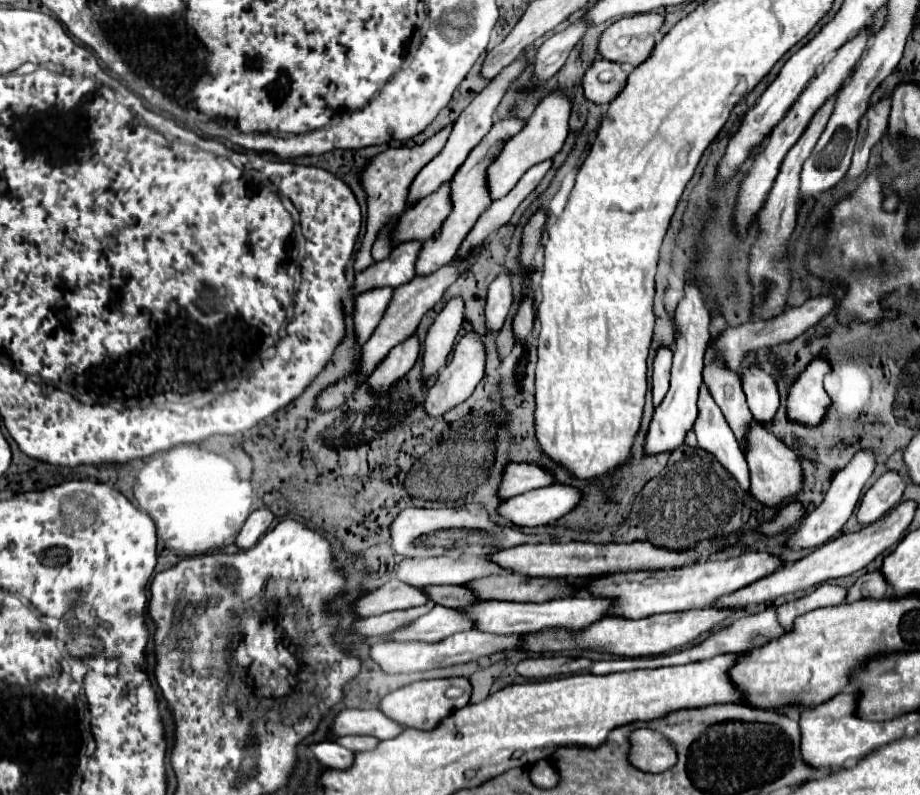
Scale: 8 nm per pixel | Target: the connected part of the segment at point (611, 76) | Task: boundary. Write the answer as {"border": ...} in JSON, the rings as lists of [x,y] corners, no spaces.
{"border":[[[605,59],[595,61],[583,77],[585,97],[595,105],[607,105],[621,93],[625,81],[627,73],[619,63],[611,63]]]}

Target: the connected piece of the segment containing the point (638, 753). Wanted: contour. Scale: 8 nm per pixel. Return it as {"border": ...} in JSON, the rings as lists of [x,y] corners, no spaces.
{"border":[[[639,729],[631,735],[631,763],[643,771],[665,771],[677,757],[667,739],[661,739],[649,729]]]}

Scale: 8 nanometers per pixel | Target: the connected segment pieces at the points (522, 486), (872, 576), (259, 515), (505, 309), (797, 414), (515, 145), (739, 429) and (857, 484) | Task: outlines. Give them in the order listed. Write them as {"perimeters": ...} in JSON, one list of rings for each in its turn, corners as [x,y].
{"perimeters":[[[[509,463],[499,495],[515,497],[539,487],[547,487],[555,481],[553,473],[539,467],[537,463]]],[[[873,571],[873,573],[865,573],[863,577],[859,577],[847,591],[847,601],[857,601],[863,597],[875,597],[881,599],[883,595],[887,595],[889,583],[883,577],[881,571]]],[[[259,507],[259,509],[255,509],[255,511],[247,517],[247,521],[245,521],[241,533],[237,535],[237,541],[235,541],[237,547],[241,547],[241,549],[253,547],[253,545],[259,541],[259,537],[269,529],[269,525],[271,525],[273,519],[275,519],[275,515],[273,515],[273,511],[271,511],[269,507]]],[[[501,271],[499,277],[489,285],[487,293],[487,327],[493,331],[499,331],[503,327],[503,321],[513,305],[513,285],[511,285],[511,273]]],[[[815,359],[793,383],[787,399],[787,415],[791,421],[817,425],[823,419],[829,407],[829,397],[823,391],[825,373],[829,373],[829,363],[825,359]]],[[[553,91],[553,93],[545,95],[539,101],[539,105],[535,107],[533,115],[525,123],[523,131],[519,131],[515,137],[511,137],[505,143],[503,151],[493,161],[493,165],[489,167],[487,181],[489,181],[489,187],[491,187],[489,189],[491,191],[491,199],[505,197],[517,185],[517,181],[523,177],[523,173],[529,167],[533,167],[535,163],[541,163],[541,161],[545,161],[551,155],[561,151],[561,147],[565,145],[565,139],[569,135],[569,117],[571,117],[571,99],[563,91]]],[[[705,363],[703,379],[715,403],[719,403],[729,427],[733,429],[743,449],[745,447],[743,433],[747,423],[753,419],[753,415],[745,403],[745,395],[743,395],[737,371],[723,371],[723,367],[711,367],[711,363]]],[[[861,449],[861,451],[857,451],[857,453],[853,455],[853,459],[845,465],[845,469],[841,469],[841,471],[833,477],[831,487],[829,487],[829,491],[827,491],[823,503],[821,503],[813,513],[809,513],[809,515],[803,519],[803,523],[801,523],[799,529],[797,529],[797,533],[787,541],[787,545],[789,545],[789,547],[795,547],[795,549],[797,549],[797,547],[823,545],[823,543],[827,543],[837,531],[841,531],[841,527],[847,523],[847,519],[851,517],[851,513],[853,513],[853,509],[855,509],[855,505],[857,505],[857,501],[859,501],[859,497],[861,497],[863,485],[867,483],[867,479],[869,479],[871,473],[875,471],[875,465],[877,465],[877,461],[875,461],[875,453],[873,453],[871,449]]]]}

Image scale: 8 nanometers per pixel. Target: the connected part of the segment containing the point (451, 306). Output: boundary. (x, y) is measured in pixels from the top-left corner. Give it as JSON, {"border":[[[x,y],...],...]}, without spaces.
{"border":[[[459,297],[445,303],[445,309],[439,313],[435,323],[431,325],[425,339],[423,353],[423,373],[425,377],[437,373],[447,363],[447,355],[453,349],[453,341],[457,331],[463,325],[463,301]]]}

